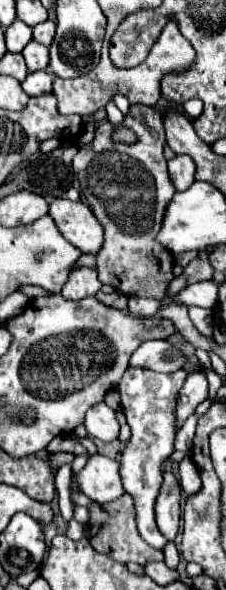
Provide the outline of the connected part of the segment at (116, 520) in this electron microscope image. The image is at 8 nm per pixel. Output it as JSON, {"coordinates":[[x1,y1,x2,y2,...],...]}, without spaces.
{"coordinates":[[125,494,125,498,121,498,117,502,111,502,109,506,93,504,89,510,91,510,91,520,97,520,89,528,89,542,97,552,107,554,109,558,113,558,117,562,123,562,123,564,125,562,145,564,145,562,151,562,151,560,163,560,163,552,157,550,157,548,151,548,149,544,145,544,143,538,139,536,137,526,135,526,133,500,129,498,129,494]]}

